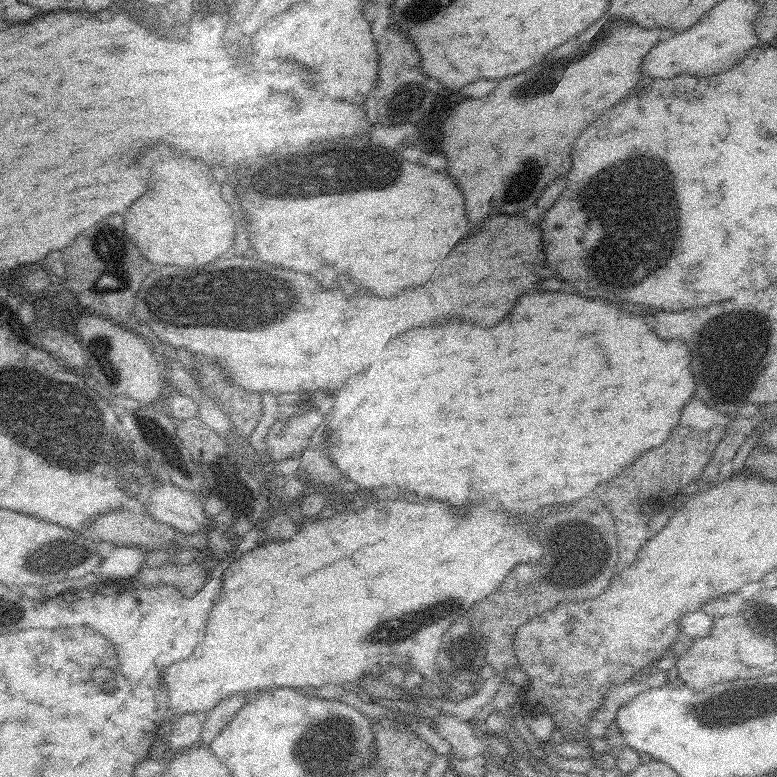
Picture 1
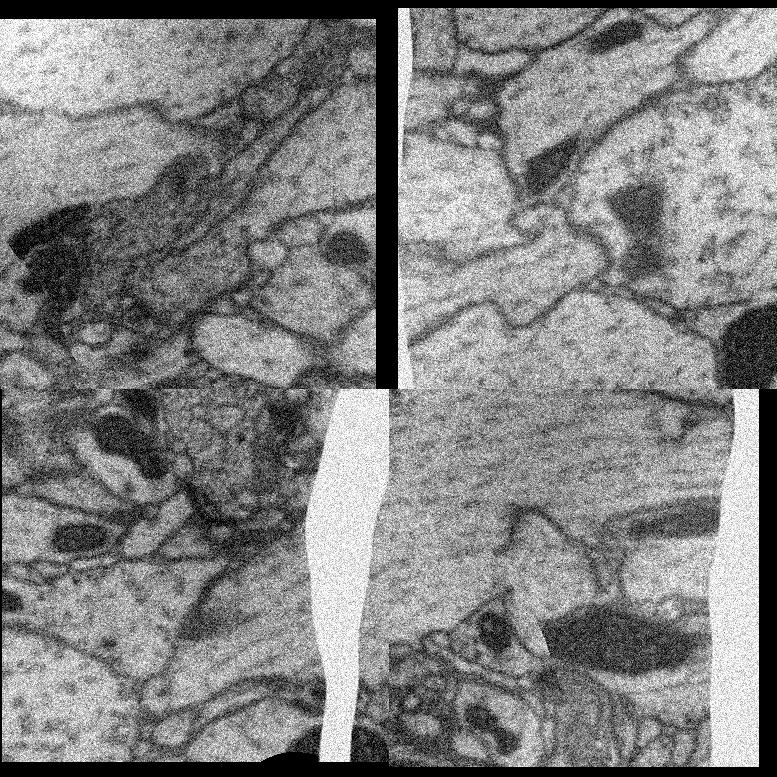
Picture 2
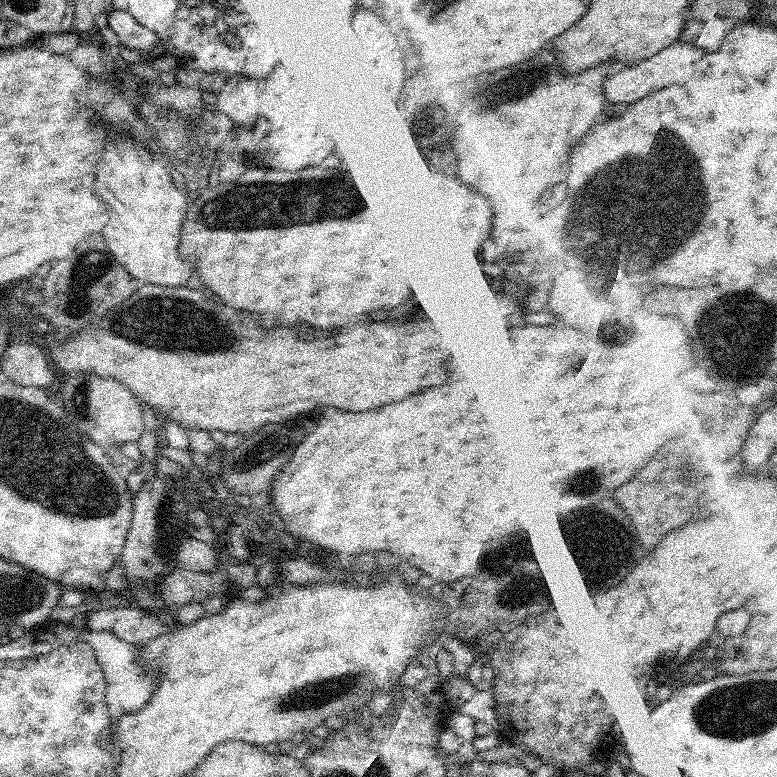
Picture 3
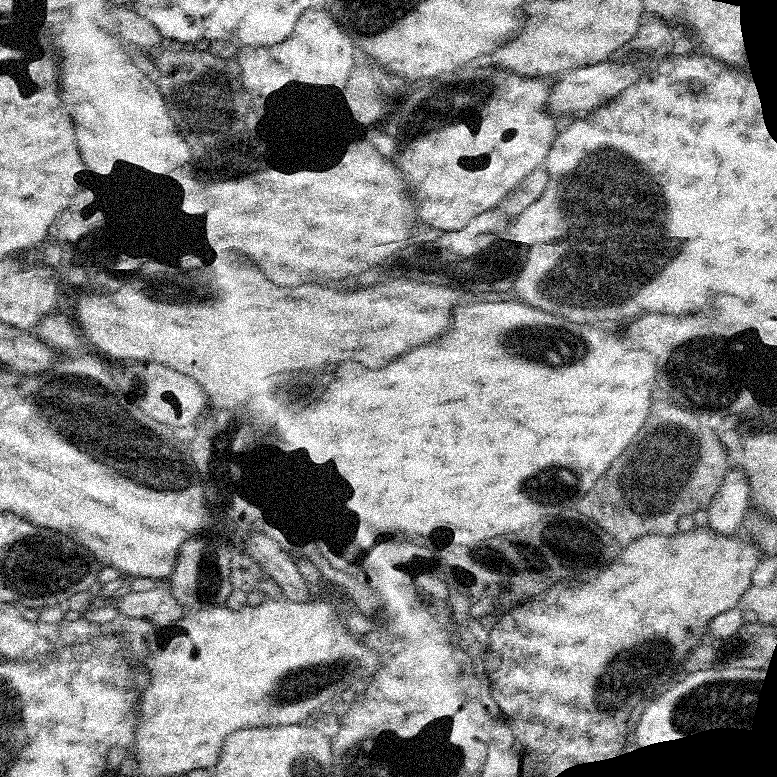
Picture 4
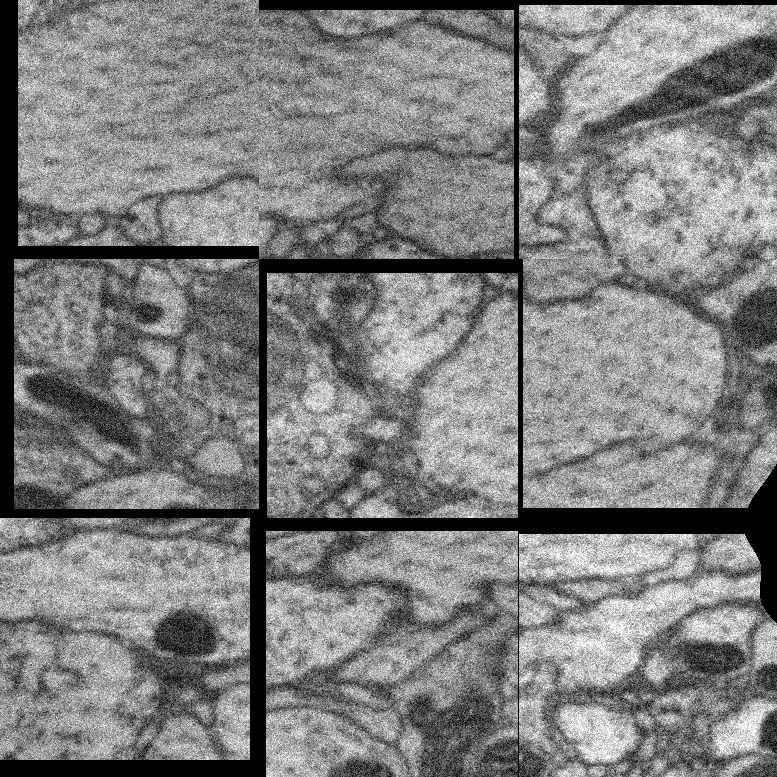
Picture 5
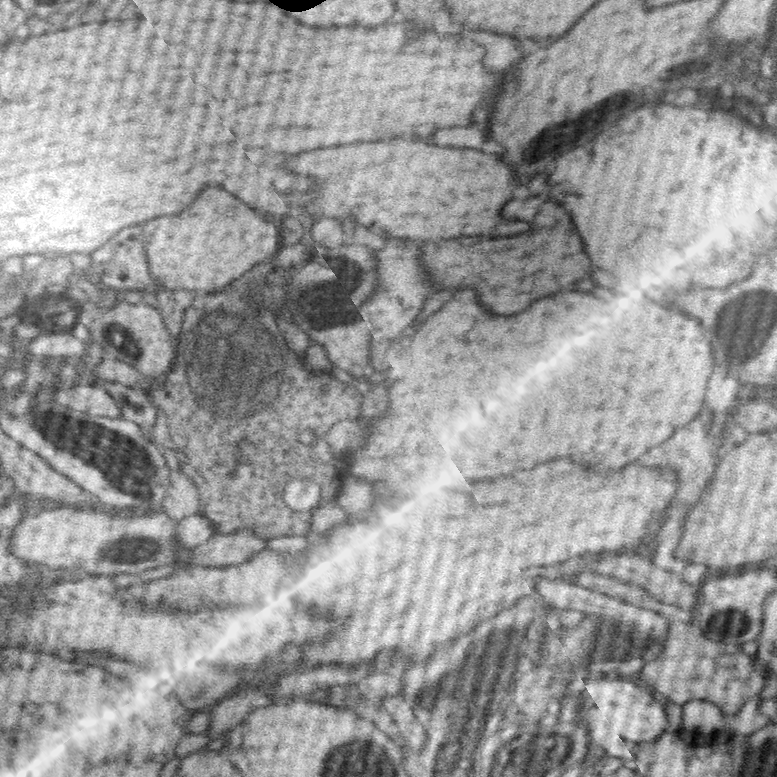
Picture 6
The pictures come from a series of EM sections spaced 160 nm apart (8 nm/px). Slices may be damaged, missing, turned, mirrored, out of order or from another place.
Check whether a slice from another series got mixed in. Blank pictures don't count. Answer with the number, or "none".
none

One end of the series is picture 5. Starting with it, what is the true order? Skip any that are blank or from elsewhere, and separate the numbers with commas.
5, 6, 2, 1, 3, 4

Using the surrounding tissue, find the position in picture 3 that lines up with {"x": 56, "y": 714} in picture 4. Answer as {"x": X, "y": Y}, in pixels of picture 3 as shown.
{"x": 9, "y": 743}

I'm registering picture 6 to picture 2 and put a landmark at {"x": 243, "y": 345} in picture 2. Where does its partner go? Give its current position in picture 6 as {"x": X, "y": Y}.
{"x": 639, "y": 716}

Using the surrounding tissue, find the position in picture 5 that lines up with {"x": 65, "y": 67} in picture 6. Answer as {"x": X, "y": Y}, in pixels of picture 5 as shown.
{"x": 81, "y": 37}

